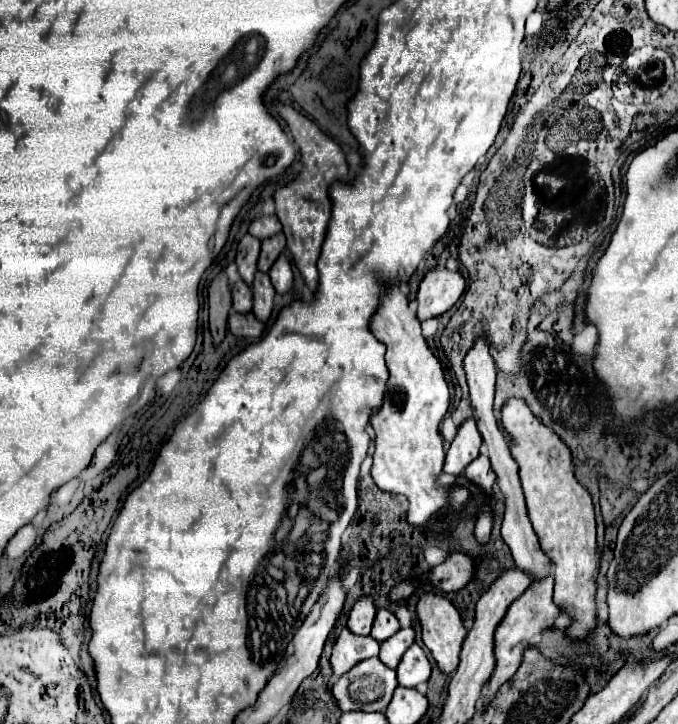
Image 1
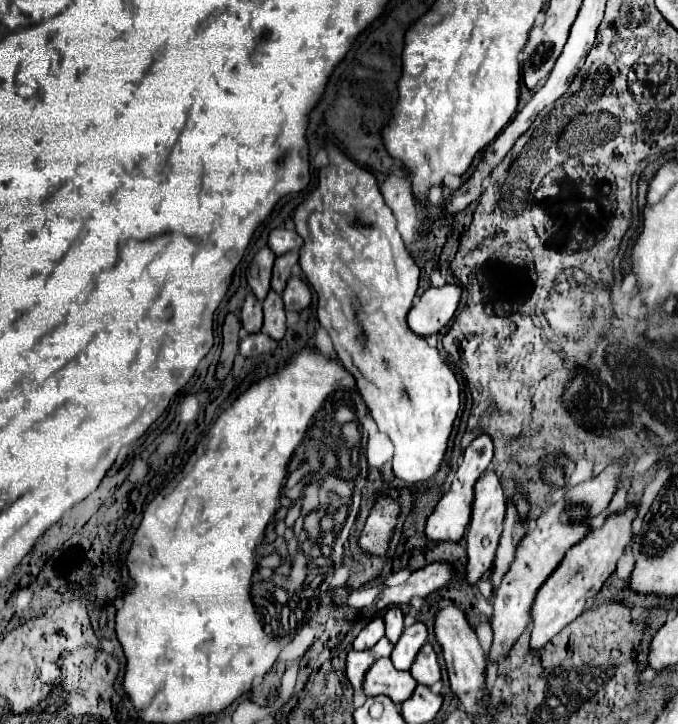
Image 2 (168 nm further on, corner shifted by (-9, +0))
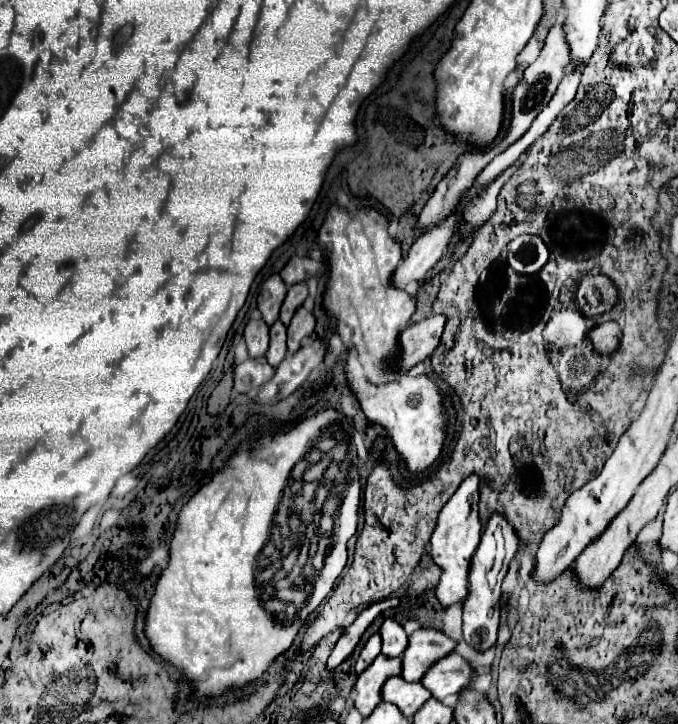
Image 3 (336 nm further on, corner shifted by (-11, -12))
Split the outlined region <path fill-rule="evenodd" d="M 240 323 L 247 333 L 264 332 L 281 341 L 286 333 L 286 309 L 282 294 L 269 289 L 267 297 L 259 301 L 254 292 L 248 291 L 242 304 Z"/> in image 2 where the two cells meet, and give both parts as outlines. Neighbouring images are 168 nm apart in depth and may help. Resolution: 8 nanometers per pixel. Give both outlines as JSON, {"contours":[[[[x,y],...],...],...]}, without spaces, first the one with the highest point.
{"contours":[[[[269,289],[267,297],[262,300],[262,312],[264,320],[260,331],[281,341],[286,333],[286,309],[282,294]]],[[[249,290],[242,306],[239,316],[242,328],[247,330],[247,333],[259,332],[264,320],[262,301],[259,301],[254,292]]]]}

